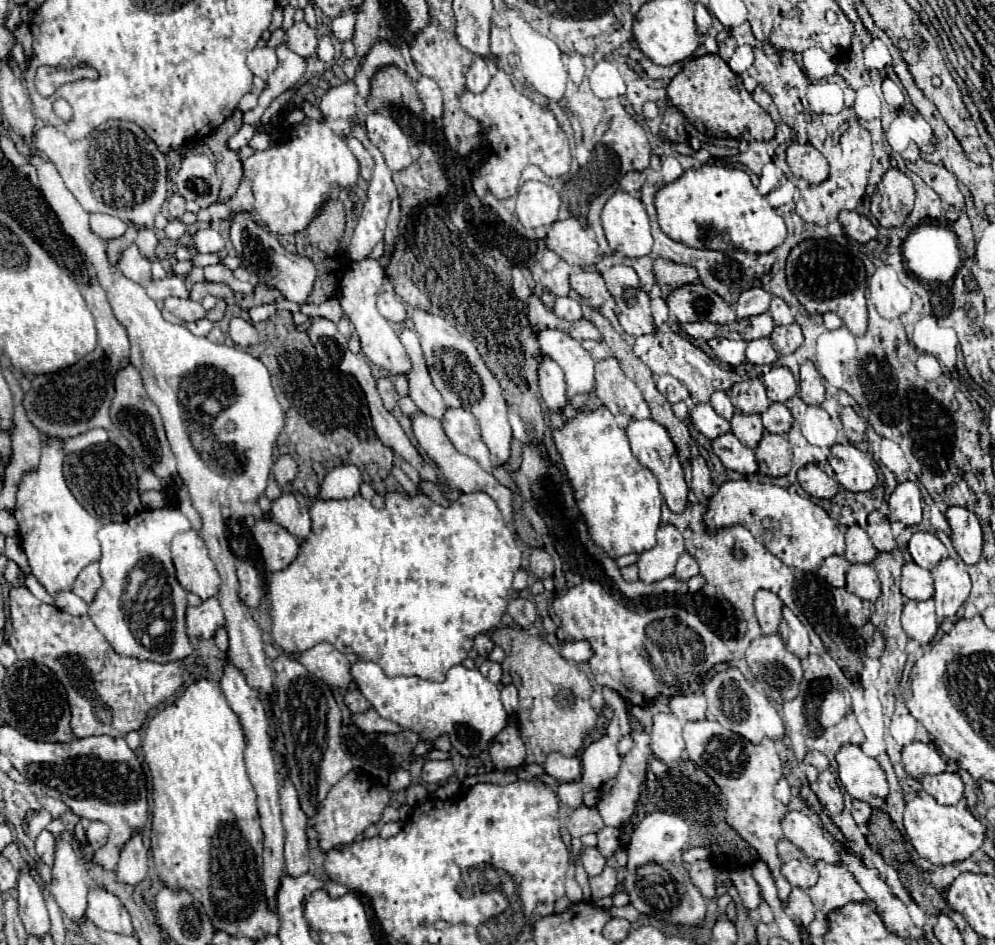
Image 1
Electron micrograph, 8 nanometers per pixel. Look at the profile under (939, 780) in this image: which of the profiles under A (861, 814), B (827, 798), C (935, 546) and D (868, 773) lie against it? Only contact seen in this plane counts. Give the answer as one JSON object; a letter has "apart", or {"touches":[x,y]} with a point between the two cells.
{"A":"apart","B":"apart","C":"apart","D":"apart"}

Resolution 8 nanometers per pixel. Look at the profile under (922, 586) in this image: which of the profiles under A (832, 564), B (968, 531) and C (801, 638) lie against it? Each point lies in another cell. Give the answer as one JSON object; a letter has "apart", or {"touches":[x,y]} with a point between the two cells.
{"A":"apart","B":"apart","C":"apart"}

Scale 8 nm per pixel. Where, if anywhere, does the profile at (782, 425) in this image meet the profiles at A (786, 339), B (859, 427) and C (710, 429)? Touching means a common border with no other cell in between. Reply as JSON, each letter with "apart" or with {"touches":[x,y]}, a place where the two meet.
{"A":"apart","B":"apart","C":"apart"}

